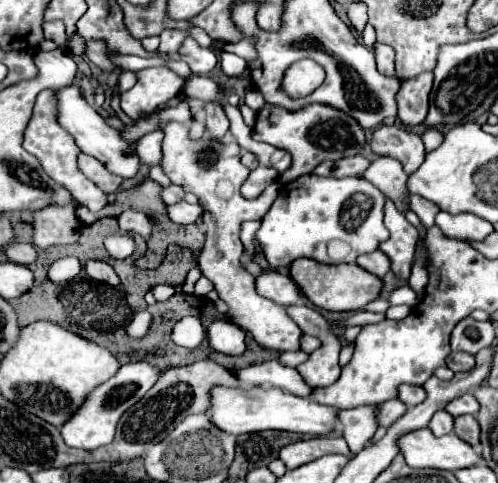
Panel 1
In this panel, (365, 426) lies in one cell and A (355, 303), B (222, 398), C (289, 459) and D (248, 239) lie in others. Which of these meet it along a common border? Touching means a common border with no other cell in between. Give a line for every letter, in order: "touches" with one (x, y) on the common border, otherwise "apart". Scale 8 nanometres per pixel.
A: apart
B: touches (338, 418)
C: touches (346, 444)
D: apart

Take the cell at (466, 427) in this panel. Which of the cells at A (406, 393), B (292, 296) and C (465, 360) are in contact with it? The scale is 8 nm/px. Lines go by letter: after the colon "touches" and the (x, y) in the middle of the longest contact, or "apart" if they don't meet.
A: apart
B: apart
C: apart

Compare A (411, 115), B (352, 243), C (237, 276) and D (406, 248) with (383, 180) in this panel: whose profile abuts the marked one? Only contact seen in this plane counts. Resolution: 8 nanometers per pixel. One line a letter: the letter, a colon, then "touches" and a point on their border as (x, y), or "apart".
A: apart
B: touches (375, 186)
C: apart
D: touches (395, 205)

